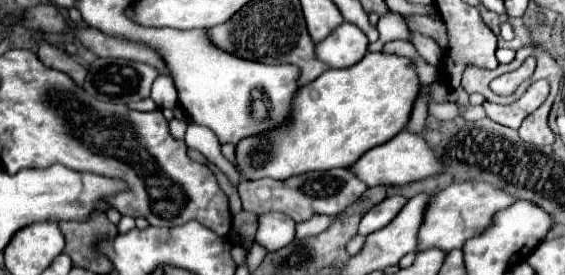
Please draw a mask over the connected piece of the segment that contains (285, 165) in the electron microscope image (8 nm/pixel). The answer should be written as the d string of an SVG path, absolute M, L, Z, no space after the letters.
M368 52L354 66L330 68L314 82L298 88L290 116L282 124L236 144L236 168L244 180L286 180L314 170L350 168L364 152L394 138L408 124L418 92L420 80L410 60Z

